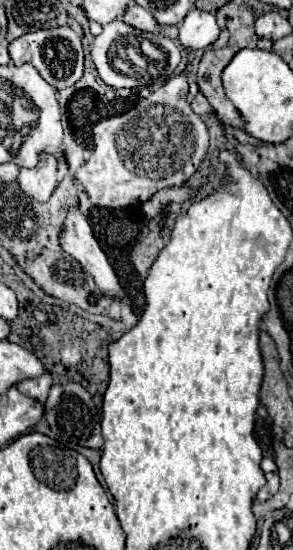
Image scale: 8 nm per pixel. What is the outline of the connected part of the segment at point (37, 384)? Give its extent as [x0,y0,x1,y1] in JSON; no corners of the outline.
[16,372,54,402]

